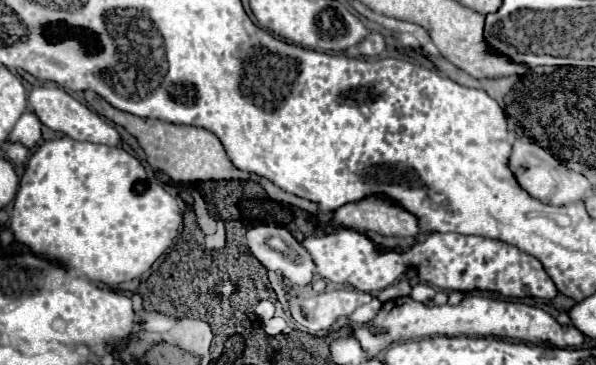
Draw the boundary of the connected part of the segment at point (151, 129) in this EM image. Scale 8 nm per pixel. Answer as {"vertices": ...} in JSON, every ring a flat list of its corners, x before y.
{"vertices":[[91,91,85,93,85,99,87,99,87,103,89,103,99,115,107,117,107,119,113,121,115,125,125,127,133,137,137,137,139,145,141,145,141,147,145,149,145,153,147,153,149,165,155,167,155,169,159,169,159,171,163,171,163,173,167,173,167,175,169,175,173,181,177,181,177,183,185,183,185,181,221,181,221,179,255,181,255,183,259,183,259,185,267,191,267,195,269,195,271,199,281,201,281,203,295,205,295,207,299,207,299,209,303,209,303,211,307,211,307,213,311,213,311,215,321,215,317,203,307,201,307,199,301,199,301,197,297,197,297,195,291,195,291,193,279,189,277,185,273,185,273,183,271,183,269,179,265,179,265,177,259,177,259,175,255,175,255,173,247,173,247,171,237,169,237,167,229,161,229,157,227,157,227,153,225,153,221,141,219,141,211,131,207,131,207,129,203,129,203,127,173,125,173,123,165,123,165,121,159,121,159,119,141,119,141,117,137,117,137,115,131,115,131,113,125,113,125,111,115,109,113,105,109,105,109,103,107,103,105,99,101,99,99,95,93,95]]}

